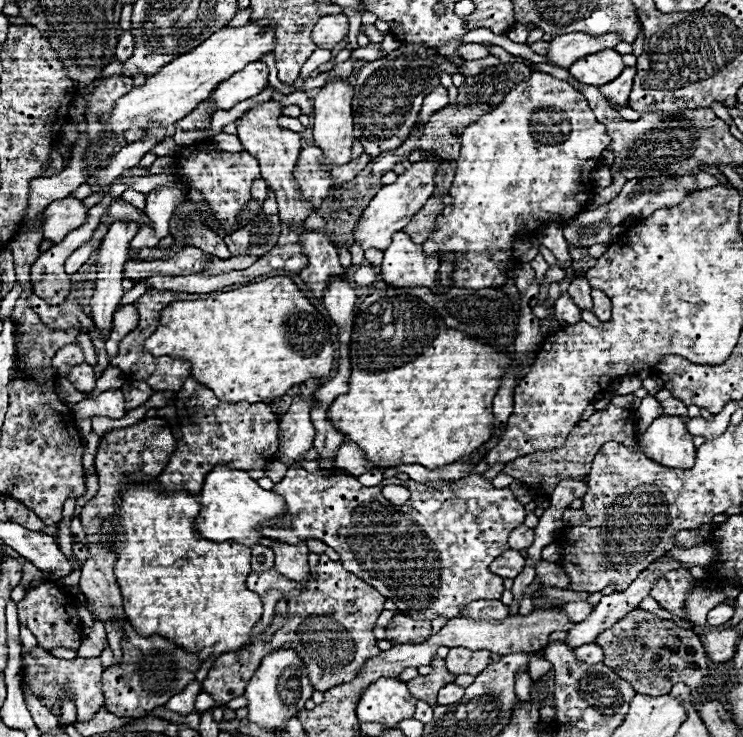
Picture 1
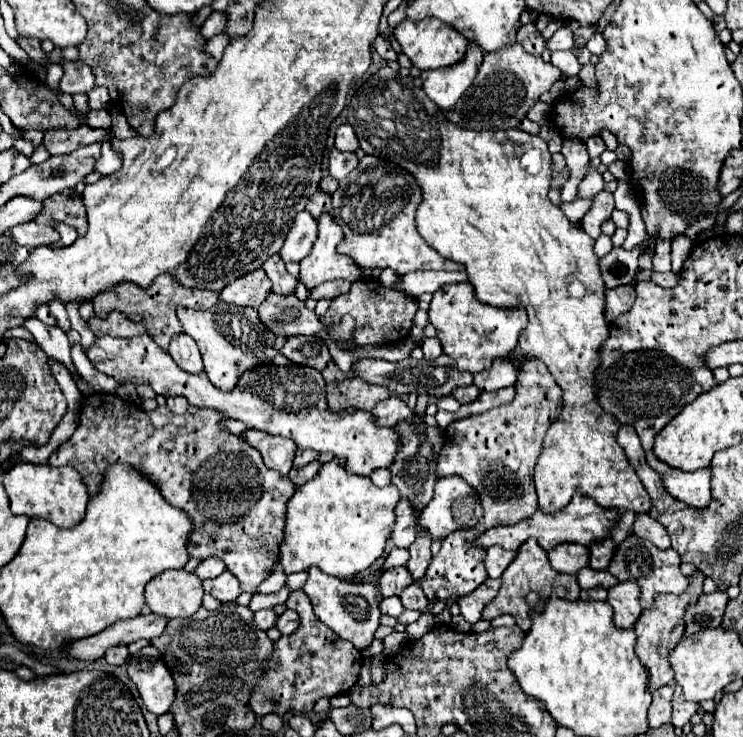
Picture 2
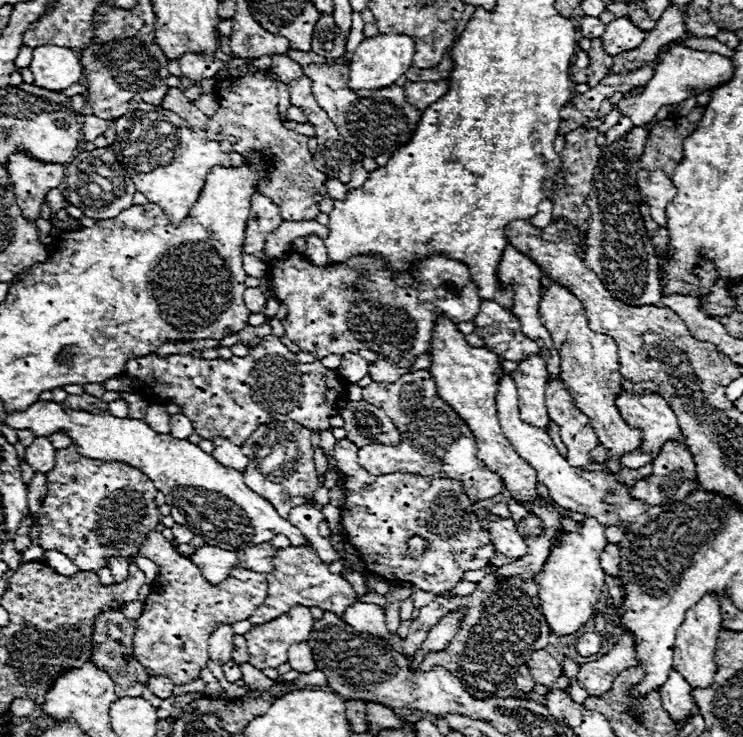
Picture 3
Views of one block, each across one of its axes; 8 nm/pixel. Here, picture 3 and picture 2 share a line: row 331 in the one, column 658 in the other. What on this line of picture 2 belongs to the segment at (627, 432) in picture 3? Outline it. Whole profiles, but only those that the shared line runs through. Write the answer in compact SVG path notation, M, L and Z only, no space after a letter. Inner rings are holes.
M630 534L622 544L616 546L614 558L610 560L608 570L610 570L610 574L614 574L622 582L624 580L638 582L638 586L642 590L642 598L640 598L642 608L650 608L652 598L658 592L682 594L686 590L686 586L688 586L688 578L680 572L680 556L678 556L678 552L674 552L672 548L660 550L654 544L650 544L648 540L640 540L636 534Z

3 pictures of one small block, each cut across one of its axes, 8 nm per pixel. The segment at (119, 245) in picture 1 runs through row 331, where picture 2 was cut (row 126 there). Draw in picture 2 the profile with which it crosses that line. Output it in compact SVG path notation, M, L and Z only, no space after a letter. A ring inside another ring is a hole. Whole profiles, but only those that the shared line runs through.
M92 110L86 116L86 124L90 124L90 128L110 130L110 114L108 114L108 110Z

